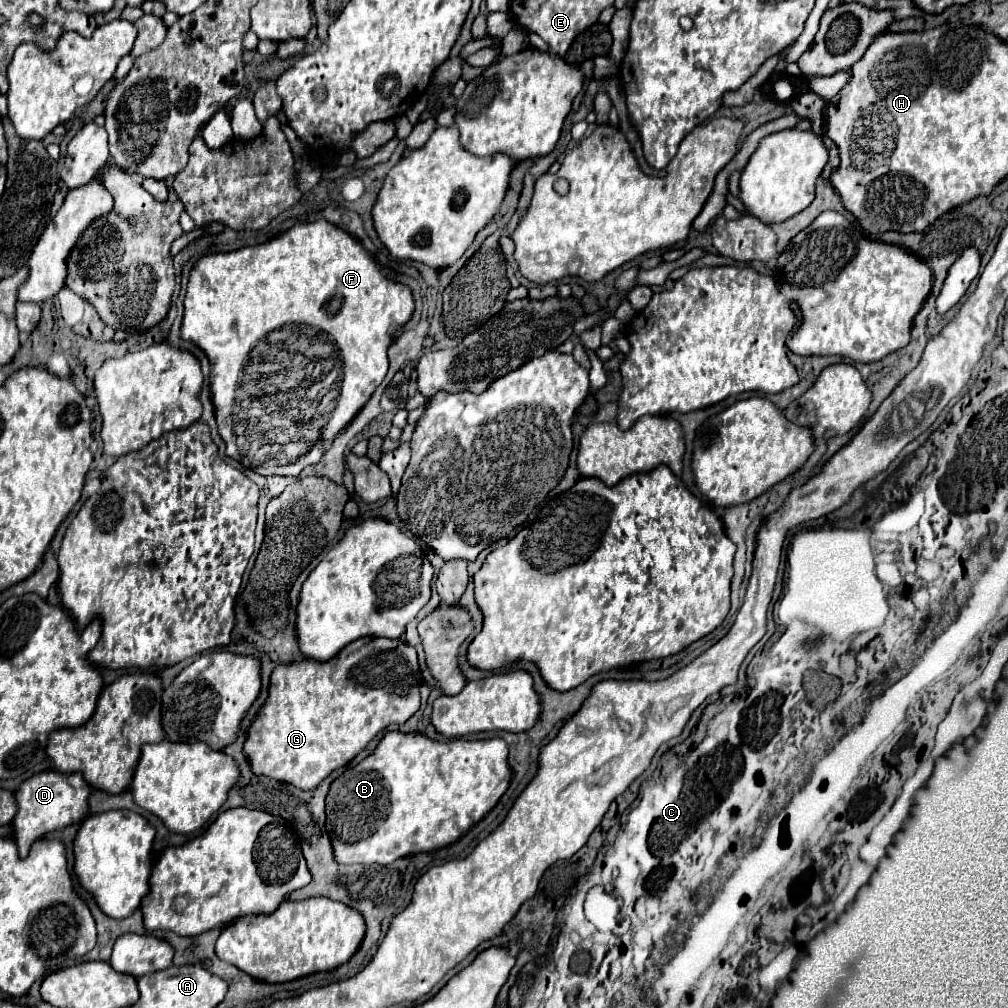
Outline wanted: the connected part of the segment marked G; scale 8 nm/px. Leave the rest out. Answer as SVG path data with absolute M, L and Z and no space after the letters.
M359 638L327 662L301 660L275 666L271 672L269 696L251 722L243 748L253 774L283 780L301 790L313 790L325 776L353 760L373 736L391 724L407 722L419 710L421 674L415 648L401 640L383 638L383 650L369 652L369 642L373 642L373 638Z

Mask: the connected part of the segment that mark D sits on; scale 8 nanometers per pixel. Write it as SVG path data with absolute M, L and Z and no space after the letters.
M39 772L29 776L19 784L15 790L17 814L13 818L15 830L15 844L19 850L19 858L25 858L31 844L39 840L43 834L61 830L69 824L81 822L87 816L87 798L89 798L89 784L83 780L81 774L63 774L63 772Z

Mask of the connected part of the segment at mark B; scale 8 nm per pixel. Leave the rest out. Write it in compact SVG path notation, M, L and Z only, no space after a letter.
M385 732L377 748L357 766L333 780L327 800L325 828L339 864L391 864L397 858L433 852L453 844L475 826L503 796L511 780L507 742L491 740L429 740L421 734Z

